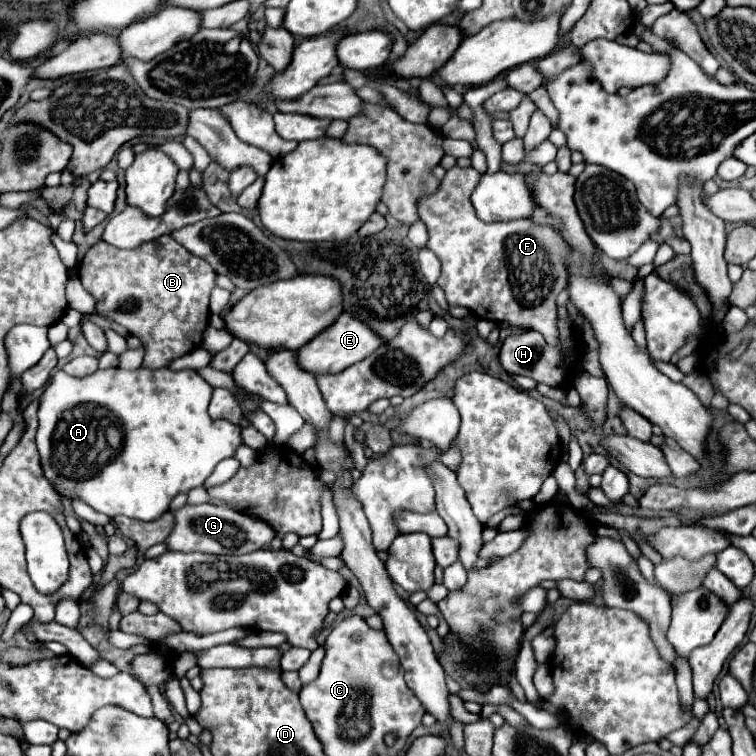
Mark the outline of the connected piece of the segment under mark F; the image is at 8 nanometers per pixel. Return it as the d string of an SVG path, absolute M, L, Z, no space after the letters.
M455 165L445 173L433 195L419 199L419 219L429 229L427 247L441 261L437 285L443 289L449 305L465 307L479 319L507 321L517 329L539 331L547 343L559 345L555 299L567 287L563 259L567 245L553 229L539 227L527 219L483 223L471 203L471 193L479 179L481 173L473 167L463 169Z

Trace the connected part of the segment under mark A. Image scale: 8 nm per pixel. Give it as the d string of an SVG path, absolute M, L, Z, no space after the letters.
M99 369L89 377L73 377L67 375L65 371L57 371L49 385L45 387L43 395L39 397L39 429L37 429L37 451L41 455L41 467L43 473L47 477L47 481L55 487L55 491L59 491L59 495L69 497L69 499L79 499L83 503L87 503L89 507L93 507L99 513L109 515L111 519L117 515L125 515L131 519L139 519L139 521L153 521L157 517L161 517L167 509L169 503L173 501L175 495L179 493L187 493L193 487L201 487L205 483L205 479L213 473L215 465L227 457L233 457L235 449L241 445L241 427L227 423L227 421L213 421L207 413L209 401L211 401L211 391L213 387L201 379L193 369L183 369L183 371L171 371L171 369L135 369L135 371L125 371L125 369Z

